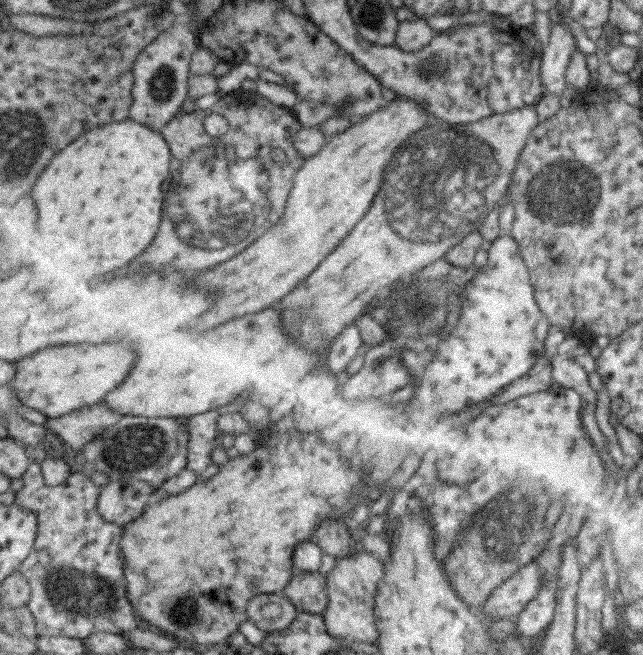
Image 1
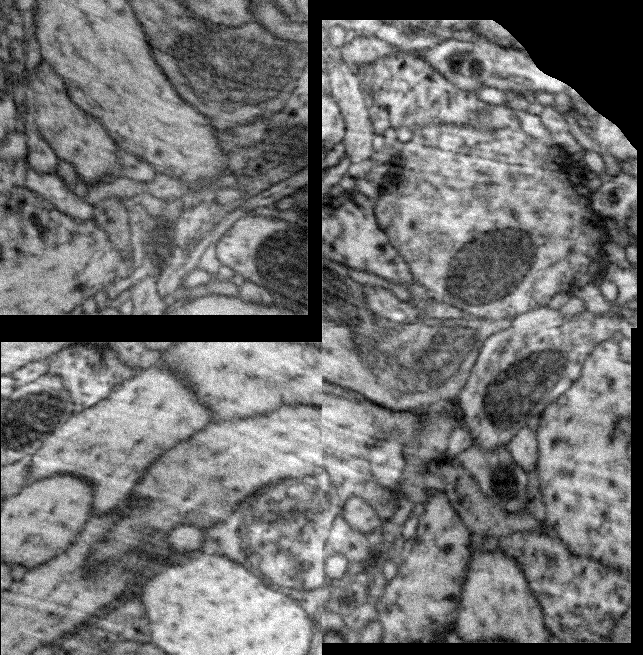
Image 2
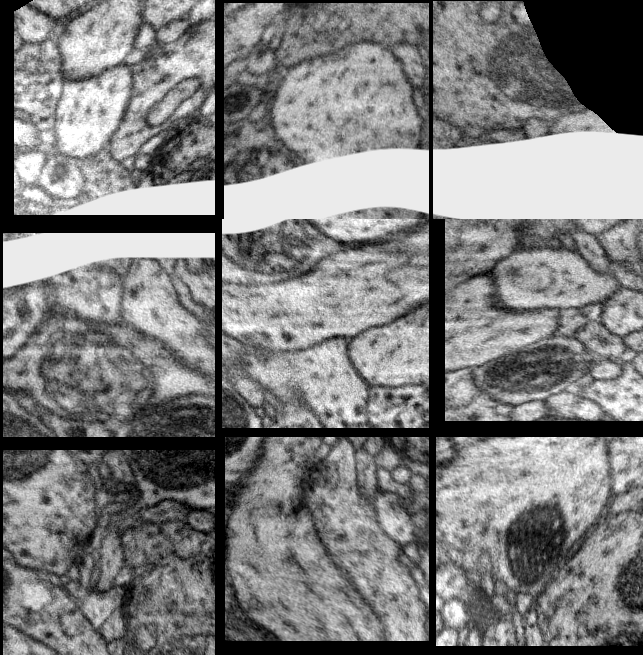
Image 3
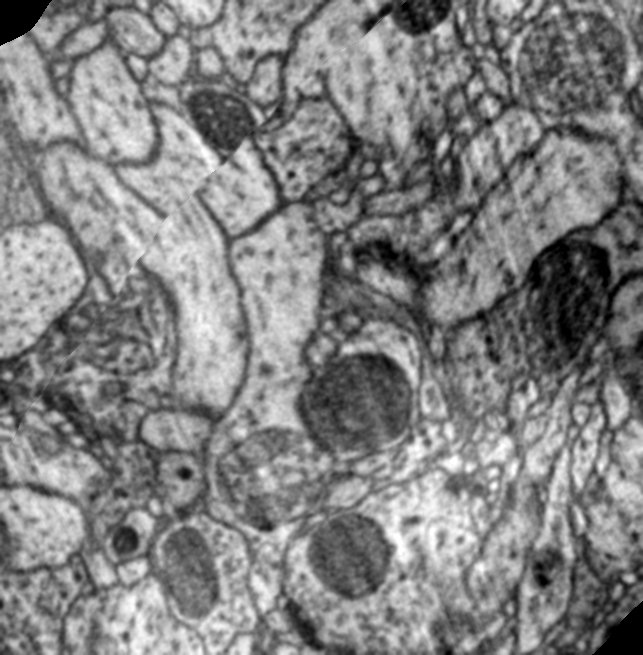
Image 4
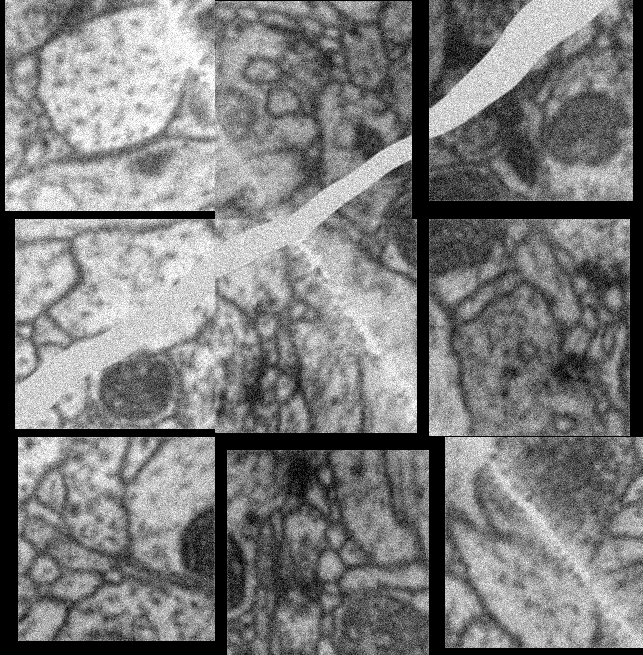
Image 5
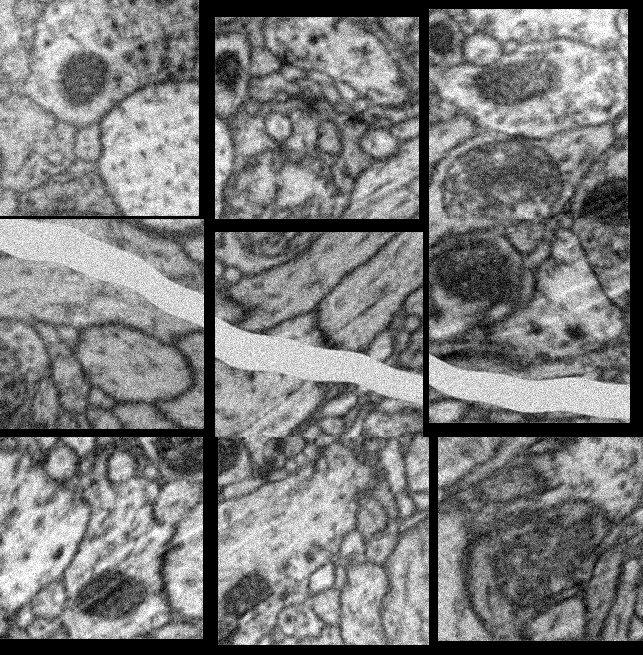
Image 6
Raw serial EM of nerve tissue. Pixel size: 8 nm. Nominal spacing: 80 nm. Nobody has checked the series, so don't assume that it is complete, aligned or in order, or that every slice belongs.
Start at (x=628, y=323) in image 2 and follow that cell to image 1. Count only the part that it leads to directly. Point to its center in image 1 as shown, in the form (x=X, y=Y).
(x=556, y=57)

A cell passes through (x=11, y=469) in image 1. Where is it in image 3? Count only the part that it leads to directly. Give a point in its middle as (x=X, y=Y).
(x=627, y=315)

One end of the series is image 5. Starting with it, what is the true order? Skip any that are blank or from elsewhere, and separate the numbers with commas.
5, 3, 4, 2, 6, 1

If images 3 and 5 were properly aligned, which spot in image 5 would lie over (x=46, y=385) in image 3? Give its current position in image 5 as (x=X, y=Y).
(x=510, y=112)

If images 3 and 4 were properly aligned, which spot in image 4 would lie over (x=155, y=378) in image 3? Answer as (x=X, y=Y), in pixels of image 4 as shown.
(x=268, y=437)

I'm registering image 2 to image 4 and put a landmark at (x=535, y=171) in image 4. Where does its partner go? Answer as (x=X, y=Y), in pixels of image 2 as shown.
(x=92, y=83)

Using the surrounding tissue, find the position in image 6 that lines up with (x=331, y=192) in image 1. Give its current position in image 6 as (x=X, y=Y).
(x=393, y=187)

